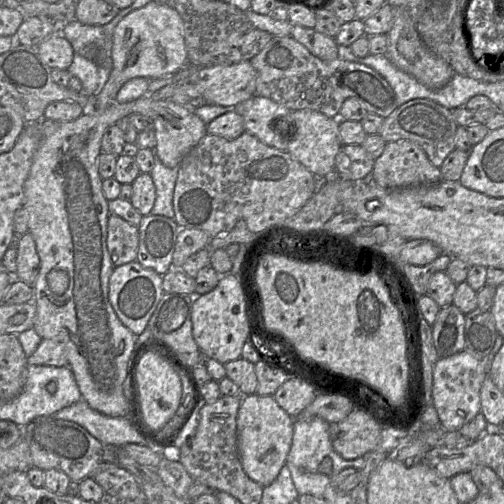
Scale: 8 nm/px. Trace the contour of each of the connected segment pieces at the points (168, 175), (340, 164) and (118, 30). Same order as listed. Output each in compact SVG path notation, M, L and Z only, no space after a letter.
M155 153L155 164L150 175L156 189L156 200L150 215L162 215L175 219L173 196L178 173L179 166L174 168L166 167Z
M342 145L335 159L335 171L340 177L362 180L373 170L374 162L361 145Z
M151 1L146 4L144 7L136 9L125 16L120 23L116 26L113 31L112 36L112 50L111 50L111 59L112 59L112 68L109 74L104 76L104 82L101 85L101 88L97 92L95 96L95 108L91 110L104 110L109 107L112 103L115 102L116 95L119 89L130 79L133 78L147 78L147 79L154 79L154 78L161 78L166 74L176 72L182 66L187 63L187 50L185 46L185 37L184 37L184 23L180 16L180 14L174 8L171 8L165 4L156 3L155 1Z

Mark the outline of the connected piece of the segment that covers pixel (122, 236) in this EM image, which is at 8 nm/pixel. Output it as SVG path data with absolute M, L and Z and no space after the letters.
M110 214L106 243L114 267L136 261L139 244L138 227L115 214Z

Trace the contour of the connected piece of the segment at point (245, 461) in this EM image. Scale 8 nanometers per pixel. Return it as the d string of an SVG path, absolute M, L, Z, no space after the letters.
M251 394L242 397L237 418L238 458L250 479L265 487L270 485L285 465L293 437L294 418L289 416L273 396Z

